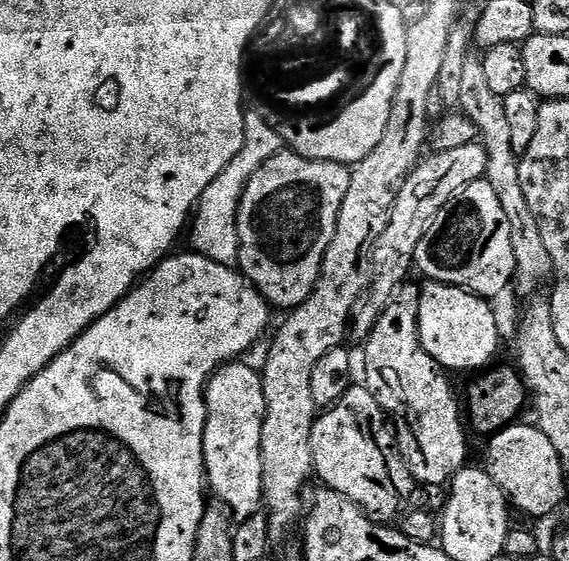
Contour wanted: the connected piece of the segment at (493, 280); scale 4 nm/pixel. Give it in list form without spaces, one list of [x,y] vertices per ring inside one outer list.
[[[485,180],[468,184],[448,204],[444,204],[416,248],[414,265],[417,273],[423,274],[423,279],[442,282],[446,286],[460,286],[463,290],[477,294],[479,298],[494,300],[497,294],[505,292],[506,285],[514,282],[516,256],[512,256],[512,224],[508,224],[508,216],[492,184]]]

